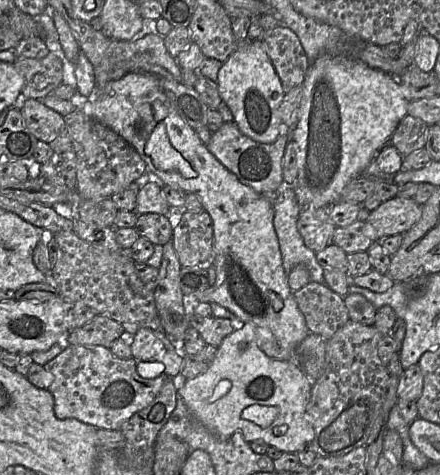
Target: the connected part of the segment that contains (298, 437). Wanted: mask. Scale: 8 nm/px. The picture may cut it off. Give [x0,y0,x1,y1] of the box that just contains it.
[178,322,315,453]

